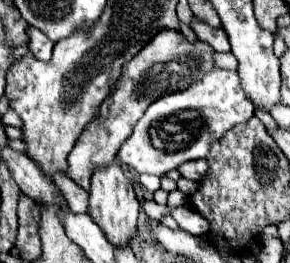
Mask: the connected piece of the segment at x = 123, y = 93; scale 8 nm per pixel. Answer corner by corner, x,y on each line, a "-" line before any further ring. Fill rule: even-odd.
170,28
160,30
130,62
124,64
116,88
100,106
100,116
92,120
90,126
86,126
80,140
72,148
68,176
88,192
94,170
106,168
110,166
110,162
114,162
118,148
130,136
130,130
134,128
138,118
142,118
150,102
158,100
164,94
186,90
190,84
208,74
212,68
214,68
214,50
210,44
200,40
188,42
178,30

